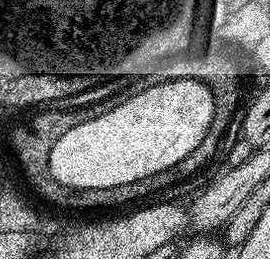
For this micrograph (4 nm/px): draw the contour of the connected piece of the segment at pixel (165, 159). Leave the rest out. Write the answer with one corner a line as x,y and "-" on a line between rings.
196,78
148,87
112,111
60,135
50,155
50,176
65,189
111,189
136,183
196,151
212,123
213,113
213,91

